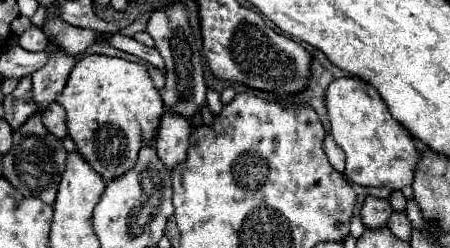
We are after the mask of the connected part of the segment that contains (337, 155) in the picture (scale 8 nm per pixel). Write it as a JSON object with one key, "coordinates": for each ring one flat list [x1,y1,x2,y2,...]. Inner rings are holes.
{"coordinates":[[329,133,325,135,325,153,327,153,331,165,333,165,339,173,343,173,343,171,345,171,345,153,333,143,333,139,331,139]]}

